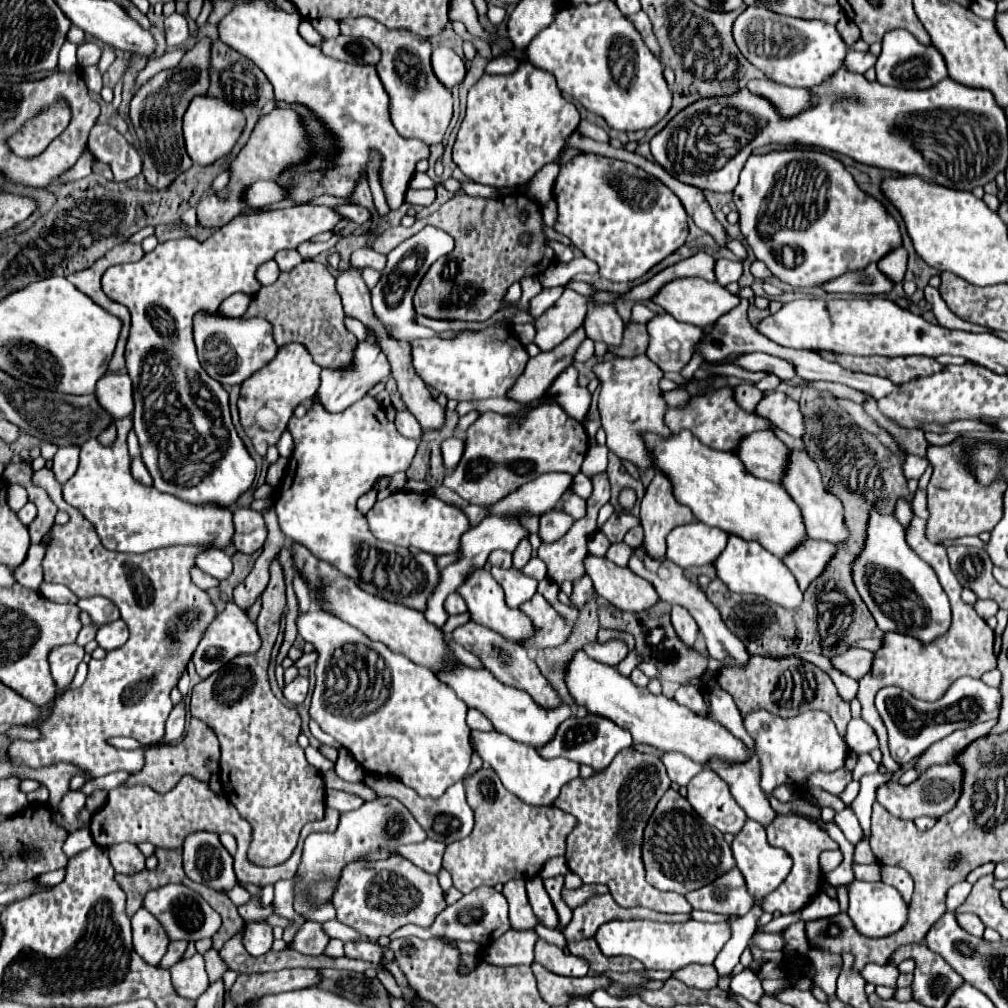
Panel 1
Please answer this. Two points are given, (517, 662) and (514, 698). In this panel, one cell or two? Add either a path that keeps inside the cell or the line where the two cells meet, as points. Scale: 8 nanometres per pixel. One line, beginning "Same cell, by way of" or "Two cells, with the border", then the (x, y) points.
Two cells, with the border (486, 669), (493, 673), (501, 683), (506, 683), (511, 687), (526, 691), (537, 703), (543, 704), (545, 707), (556, 707), (556, 704), (562, 704)

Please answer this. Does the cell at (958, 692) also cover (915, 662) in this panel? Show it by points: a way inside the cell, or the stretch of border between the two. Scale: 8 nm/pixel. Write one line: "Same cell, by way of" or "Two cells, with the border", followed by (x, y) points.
Two cells, with the border (884, 687), (900, 687), (921, 701), (935, 702), (942, 699), (943, 695), (949, 690), (949, 687), (961, 677), (981, 678)

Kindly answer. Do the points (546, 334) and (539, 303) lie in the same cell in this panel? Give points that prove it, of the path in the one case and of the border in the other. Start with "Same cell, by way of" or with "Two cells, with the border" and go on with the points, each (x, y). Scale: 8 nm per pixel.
Two cells, with the border (536, 318), (539, 318), (549, 307), (555, 305), (566, 288)

